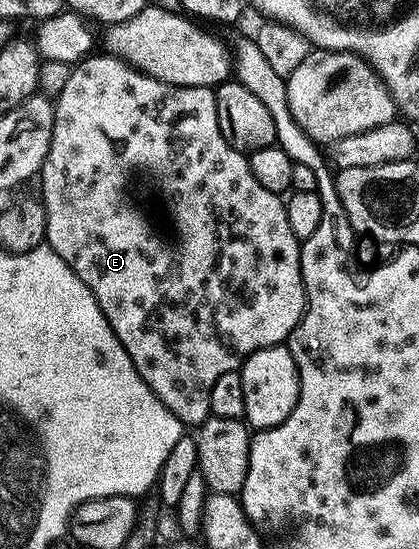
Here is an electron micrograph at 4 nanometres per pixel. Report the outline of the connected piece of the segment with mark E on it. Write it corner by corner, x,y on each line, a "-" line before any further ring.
99,52
99,55
97,54
84,58
82,62
72,69
65,88
61,89
58,97
53,102
55,107
53,136
51,137
49,152
45,156
41,171
41,179
43,178
41,201
47,210
46,245
50,246
53,252
57,252
57,256
61,256
61,260
65,260
65,264
69,264
69,268
73,268
73,272
77,272
77,276
81,276
85,288
89,288
89,292
97,300
101,312
105,312
105,320
109,320
117,340
121,340
125,352
129,352
129,360
133,360
141,380
145,380
145,384
149,384
149,388
157,396
157,400
161,400
161,404
165,404
165,408
169,408
169,412
173,412
173,416
177,416
177,420
181,420
184,427
191,428
192,426
192,428
198,428
202,426
203,421
211,414
209,392
213,392
213,384
217,384
219,377
225,376
225,372
239,370
244,360
253,352
286,343
293,332
293,328
297,328
297,324
303,319
303,312
307,309
307,293
303,287
303,277
301,276
301,252
299,251
301,239
293,236
293,228
289,228
286,201
280,195
269,192
269,188
264,188
257,181
257,176
253,176
253,168
251,167
248,155
242,150
234,150
229,144
229,140
225,140
225,136
221,132
221,124
217,124
217,100
215,99
215,91
212,87
171,86
168,82
151,78
149,75
141,73
140,70
134,70
127,62
123,62
119,58
113,58
106,52

